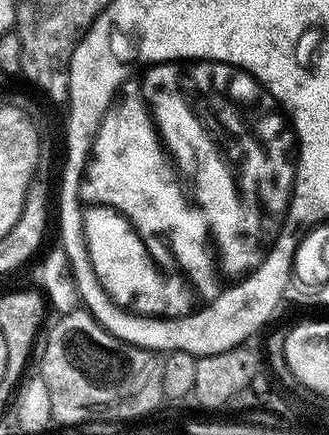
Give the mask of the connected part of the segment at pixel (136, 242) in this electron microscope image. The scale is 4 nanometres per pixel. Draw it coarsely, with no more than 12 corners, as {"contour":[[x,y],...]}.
{"contour":[[87,207],[92,268],[116,303],[164,285],[120,212]]}

